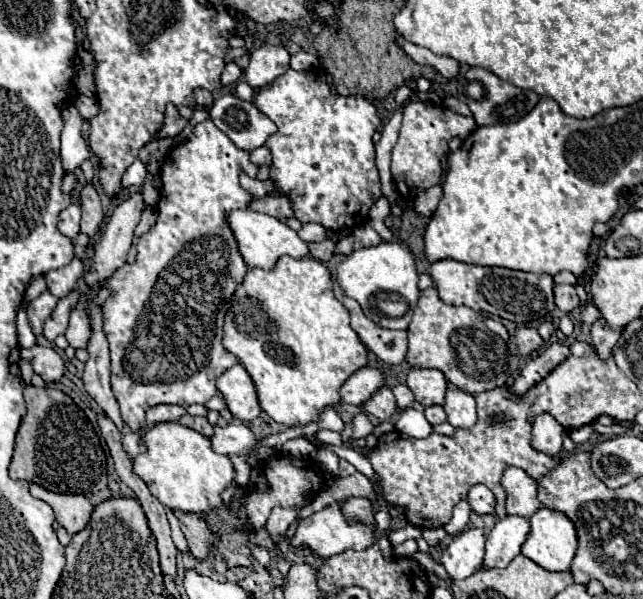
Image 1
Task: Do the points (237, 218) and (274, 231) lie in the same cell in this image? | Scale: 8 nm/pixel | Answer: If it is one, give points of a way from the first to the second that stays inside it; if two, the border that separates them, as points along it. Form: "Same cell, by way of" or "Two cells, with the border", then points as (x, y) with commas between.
Same cell, by way of (276, 228)

